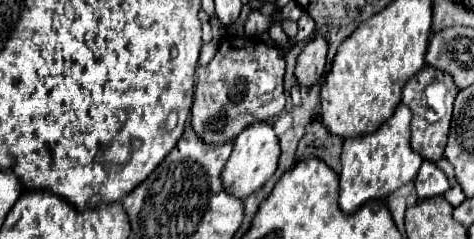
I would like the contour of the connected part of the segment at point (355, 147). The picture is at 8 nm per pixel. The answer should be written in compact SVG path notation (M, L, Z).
M399 104L395 114L373 134L347 138L341 154L341 176L339 176L339 208L345 214L359 210L369 200L387 198L391 192L403 184L415 180L423 158L409 146L409 124L411 110L405 104Z

